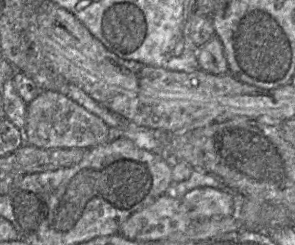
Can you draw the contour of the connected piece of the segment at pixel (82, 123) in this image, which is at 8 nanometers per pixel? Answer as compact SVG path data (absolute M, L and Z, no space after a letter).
M54 91L41 93L27 104L25 140L41 149L88 149L111 141L108 126L84 107Z

